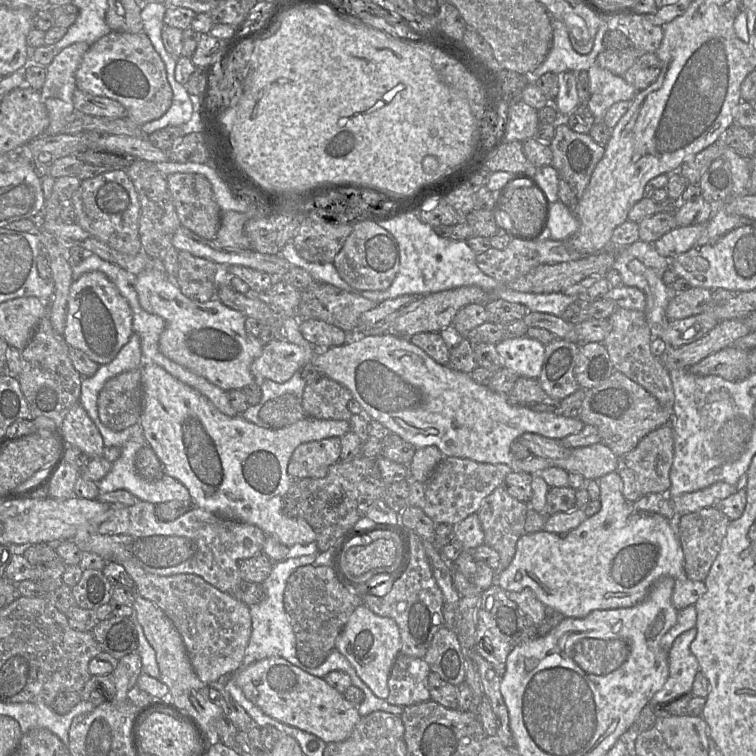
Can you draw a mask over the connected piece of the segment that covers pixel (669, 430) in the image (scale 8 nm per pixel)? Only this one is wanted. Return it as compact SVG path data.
M672 424L661 426L644 436L637 446L621 459L621 465L634 471L642 495L667 494L670 488L670 470L674 458L674 431Z

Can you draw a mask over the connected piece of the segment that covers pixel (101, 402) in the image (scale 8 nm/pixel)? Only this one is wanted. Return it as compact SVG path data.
M141 369L110 378L99 392L97 405L101 422L113 431L140 423L143 408Z

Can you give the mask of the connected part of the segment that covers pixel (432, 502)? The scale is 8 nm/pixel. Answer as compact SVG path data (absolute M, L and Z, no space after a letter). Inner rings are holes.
M444 457L425 482L423 511L437 524L456 525L473 513L477 513L482 501L512 471L506 464L480 463L467 458Z

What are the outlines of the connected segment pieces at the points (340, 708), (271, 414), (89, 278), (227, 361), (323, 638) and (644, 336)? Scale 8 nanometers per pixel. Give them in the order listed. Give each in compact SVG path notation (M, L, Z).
M265 658L245 668L240 667L236 672L236 684L242 690L245 697L259 707L266 715L313 734L326 743L346 740L361 719L357 707L347 701L343 694L331 687L324 678L313 676L284 658Z
M291 393L267 401L258 415L270 428L282 428L307 416L302 406L302 398Z
M100 271L84 273L73 281L63 337L70 347L86 353L99 365L111 362L133 334L133 313L128 300Z
M145 270L132 277L141 307L165 320L158 343L164 356L225 391L242 389L257 381L251 364L264 345L246 330L247 317L243 313L226 306L217 297L206 302L186 297L165 271Z
M309 564L297 568L286 583L284 608L295 634L299 661L310 668L320 666L335 648L336 640L351 614L361 604L360 594L346 588L331 566Z
M618 307L608 318L612 326L610 333L603 341L615 371L623 373L632 381L645 388L659 404L672 413L674 389L670 372L661 359L651 352L653 331L642 311Z

